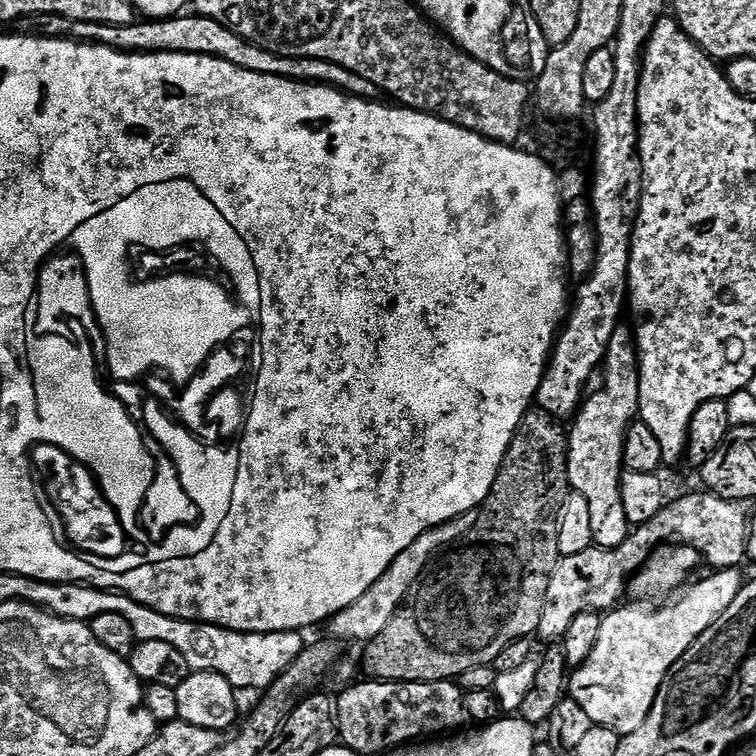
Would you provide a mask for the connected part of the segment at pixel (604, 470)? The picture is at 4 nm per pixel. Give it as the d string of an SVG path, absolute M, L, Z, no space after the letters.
M621 326L614 330L614 334L610 338L610 346L604 355L602 375L604 378L602 390L591 393L581 403L578 411L575 413L574 419L571 421L571 423L573 422L572 428L570 427L570 431L568 432L568 483L571 491L582 494L582 498L586 498L586 502L590 502L590 530L592 531L593 545L598 548L617 548L618 546L622 546L622 542L627 540L630 535L630 525L626 518L626 509L622 504L622 482L620 480L624 477L626 471L624 466L624 443L626 442L628 428L637 419L640 411L640 354L636 350L636 337L631 327Z

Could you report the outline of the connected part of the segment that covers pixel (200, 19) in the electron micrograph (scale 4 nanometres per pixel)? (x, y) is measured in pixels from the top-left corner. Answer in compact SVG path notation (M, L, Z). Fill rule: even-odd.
M42 14L41 16L31 17L31 19L27 21L27 31L38 36L78 40L82 44L105 44L107 48L117 48L120 52L181 52L182 54L198 54L199 56L216 56L219 60L230 62L242 70L250 70L254 74L281 76L287 80L299 80L306 84L322 84L329 88L338 88L342 92L347 92L349 96L362 96L365 100L377 99L378 89L376 84L366 78L362 78L358 74L354 74L350 70L346 70L346 66L335 64L322 58L271 52L262 46L258 46L254 42L250 42L246 38L242 38L238 34L234 34L234 30L222 26L222 22L218 22L214 18L199 14L188 15L189 14L177 14L162 20L144 18L134 24L123 24L122 27L119 28L113 24L99 24L98 22L84 22L82 20L75 20L74 18L62 18L58 14Z

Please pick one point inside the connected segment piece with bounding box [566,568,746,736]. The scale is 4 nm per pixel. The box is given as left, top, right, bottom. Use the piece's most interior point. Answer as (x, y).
(635, 650)

